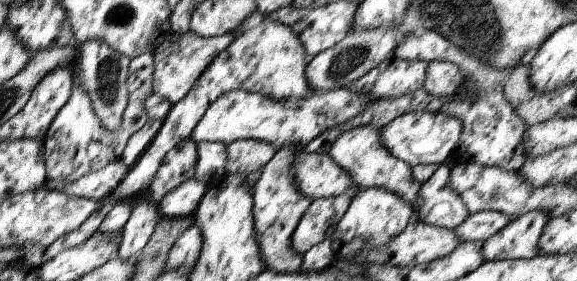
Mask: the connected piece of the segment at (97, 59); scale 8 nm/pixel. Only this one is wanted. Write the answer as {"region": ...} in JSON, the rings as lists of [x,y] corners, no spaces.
{"region":[[[87,40],[84,45],[80,45],[77,67],[79,86],[88,94],[92,109],[101,126],[109,132],[120,129],[123,113],[129,102],[127,75],[130,62],[130,59],[113,50],[106,42]]]}

